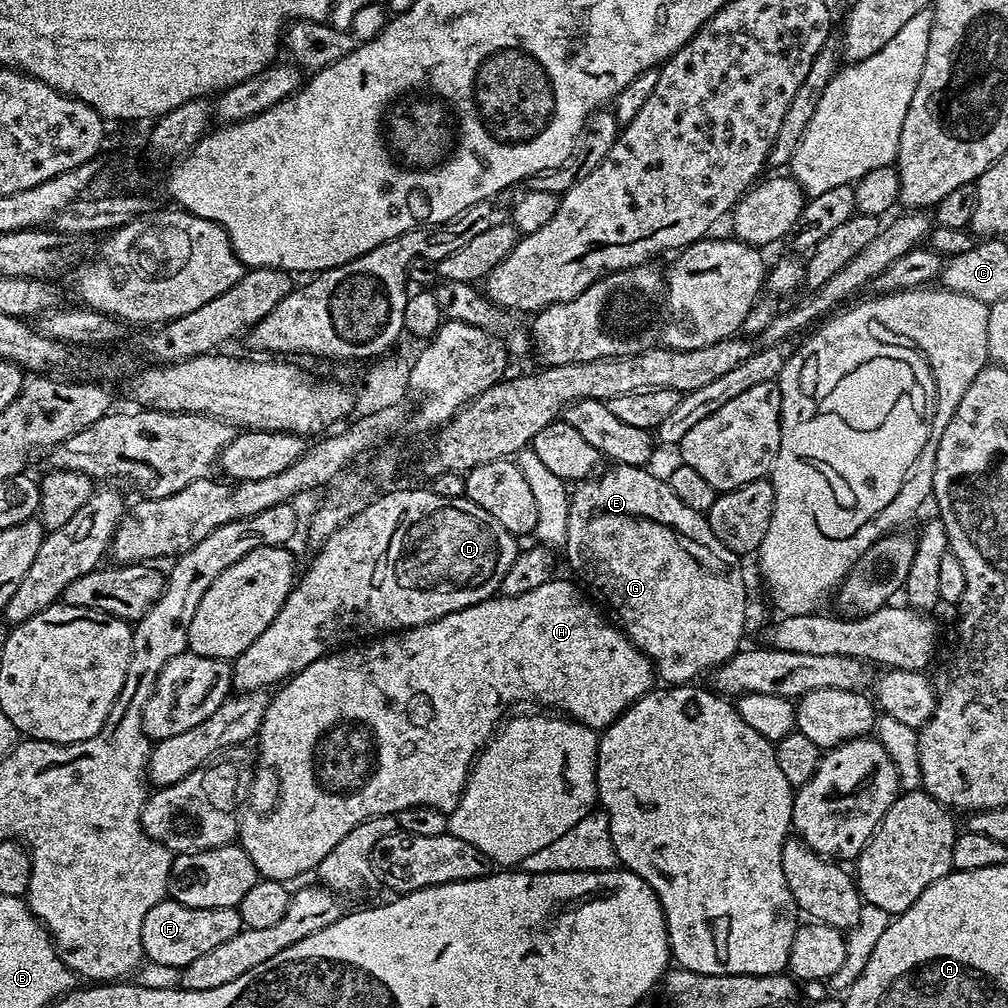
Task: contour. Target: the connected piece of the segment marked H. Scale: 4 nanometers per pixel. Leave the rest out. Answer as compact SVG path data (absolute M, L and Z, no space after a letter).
M553 578L546 582L542 582L542 586L537 586L534 590L529 590L527 594L518 594L517 596L496 594L489 600L480 601L476 605L466 606L465 609L446 614L444 617L440 617L436 621L431 621L426 625L418 625L416 628L406 628L403 631L393 631L381 635L379 638L372 638L367 642L357 643L355 646L341 647L339 650L329 652L327 656L319 656L317 660L310 662L310 666L306 666L294 676L289 676L287 680L283 681L283 683L275 689L274 695L269 702L269 708L265 712L265 717L262 718L258 733L258 741L260 740L260 769L256 772L256 785L252 788L252 797L250 797L249 800L247 797L246 800L246 808L248 804L248 813L246 813L245 816L243 813L238 820L238 843L240 847L246 850L250 862L254 862L257 873L266 880L292 882L295 876L300 876L303 872L310 871L311 868L312 871L319 869L322 858L326 858L326 854L330 854L330 850L334 850L334 846L338 846L338 842L342 842L342 838L346 838L346 834L350 834L350 830L354 830L354 826L358 826L362 822L366 822L375 816L396 816L399 812L407 808L437 808L438 810L451 814L458 806L460 795L464 792L464 787L468 781L468 774L472 770L473 760L480 755L481 748L492 739L498 725L505 719L504 711L506 711L512 703L520 704L523 700L541 700L542 703L549 704L549 706L552 707L549 709L559 710L565 717L574 719L580 724L585 724L585 726L590 729L603 730L609 728L610 725L634 703L634 701L638 698L642 698L647 692L653 691L654 685L658 680L654 671L652 659L642 650L638 650L638 646L634 646L634 642L630 642L628 635L617 627L611 619L609 620L610 621L608 621L607 618L583 596L570 581Z

